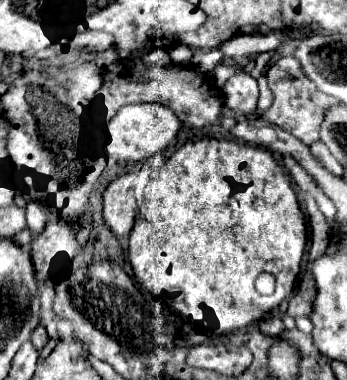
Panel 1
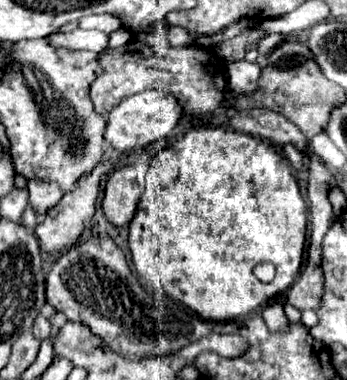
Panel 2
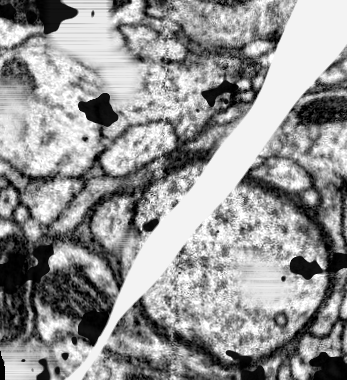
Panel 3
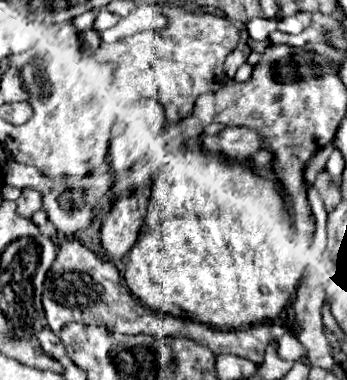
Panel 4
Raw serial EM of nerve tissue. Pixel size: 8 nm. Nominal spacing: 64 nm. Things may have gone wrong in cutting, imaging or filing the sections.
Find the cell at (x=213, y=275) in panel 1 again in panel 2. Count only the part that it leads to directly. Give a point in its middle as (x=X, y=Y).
(x=215, y=203)

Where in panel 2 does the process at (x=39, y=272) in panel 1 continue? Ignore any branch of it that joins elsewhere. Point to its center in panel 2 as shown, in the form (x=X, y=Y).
(x=64, y=225)

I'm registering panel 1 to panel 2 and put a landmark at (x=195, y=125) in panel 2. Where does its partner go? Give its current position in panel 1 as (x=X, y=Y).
(x=194, y=137)

